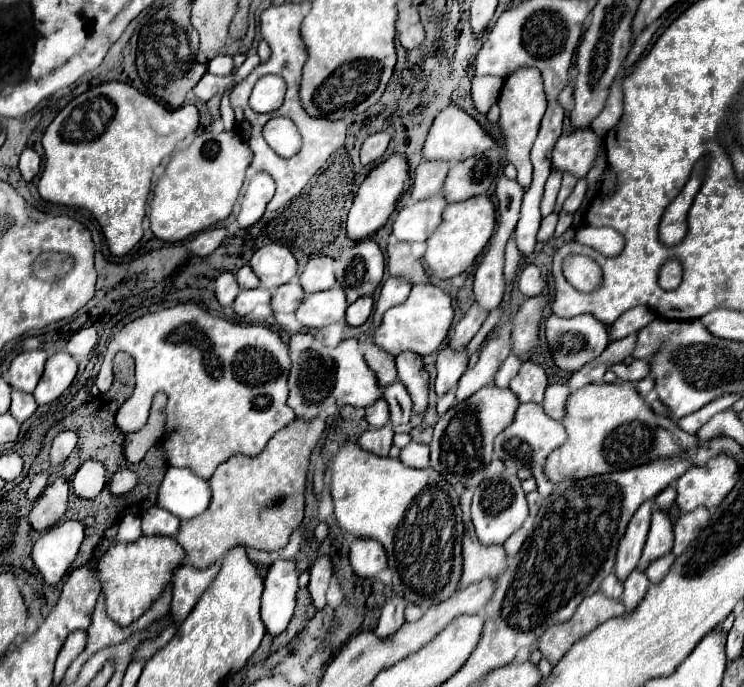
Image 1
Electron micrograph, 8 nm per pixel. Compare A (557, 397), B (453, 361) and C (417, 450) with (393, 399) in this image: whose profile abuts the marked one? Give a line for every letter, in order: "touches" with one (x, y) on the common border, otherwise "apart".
A: apart
B: apart
C: apart

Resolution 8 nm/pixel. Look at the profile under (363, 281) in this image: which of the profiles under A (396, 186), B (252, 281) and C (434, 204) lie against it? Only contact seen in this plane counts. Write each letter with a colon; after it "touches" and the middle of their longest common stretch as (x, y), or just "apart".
A: touches (365, 238)
B: apart
C: apart

